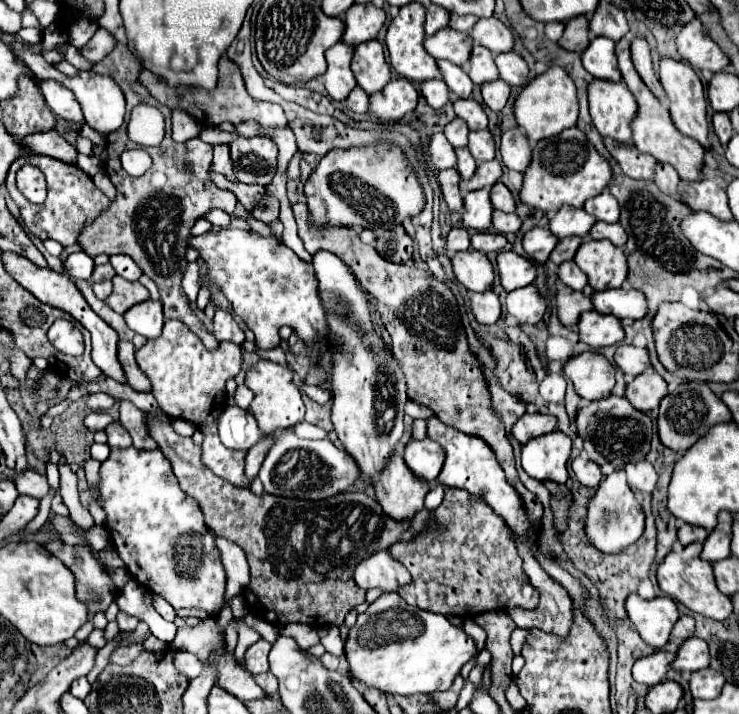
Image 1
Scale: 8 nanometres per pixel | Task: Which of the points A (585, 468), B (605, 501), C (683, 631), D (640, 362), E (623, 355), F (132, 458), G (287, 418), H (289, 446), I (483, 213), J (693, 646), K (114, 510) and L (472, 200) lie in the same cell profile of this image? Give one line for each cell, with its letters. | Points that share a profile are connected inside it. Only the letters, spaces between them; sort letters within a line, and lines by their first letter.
A
B
C
D E
F K
G
H
I L
J

